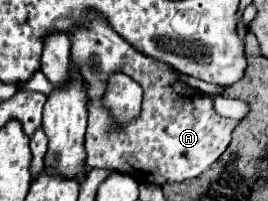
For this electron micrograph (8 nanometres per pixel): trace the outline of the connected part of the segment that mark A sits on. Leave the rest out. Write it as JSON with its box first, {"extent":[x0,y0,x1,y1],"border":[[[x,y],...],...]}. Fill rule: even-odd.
{"extent":[71,20,237,184],"border":[[[95,20],[71,34],[71,60],[85,78],[89,90],[89,124],[85,134],[87,166],[127,172],[141,184],[183,182],[203,174],[229,146],[237,120],[223,118],[213,110],[213,98],[181,82],[169,66],[133,50],[103,20]],[[115,72],[137,80],[143,88],[141,114],[129,124],[119,124],[103,104],[105,84]]]}

